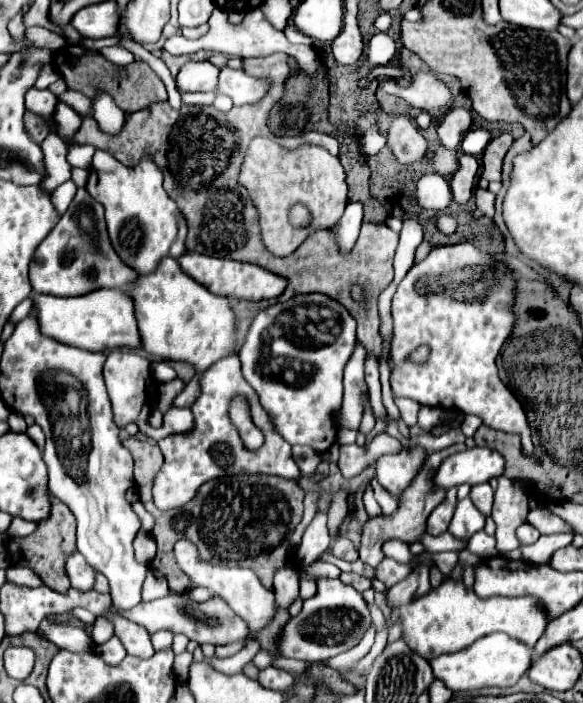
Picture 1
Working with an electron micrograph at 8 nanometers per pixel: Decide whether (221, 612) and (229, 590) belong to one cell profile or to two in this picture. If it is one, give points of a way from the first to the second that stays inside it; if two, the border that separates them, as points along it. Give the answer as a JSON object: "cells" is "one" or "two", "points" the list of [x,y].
{"cells":"two","points":[[213,595],[223,599],[245,621],[250,635]]}

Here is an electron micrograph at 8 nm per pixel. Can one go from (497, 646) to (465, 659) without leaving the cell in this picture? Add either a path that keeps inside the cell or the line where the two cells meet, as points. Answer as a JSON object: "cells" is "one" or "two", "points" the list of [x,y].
{"cells":"one","points":[[481,650]]}

